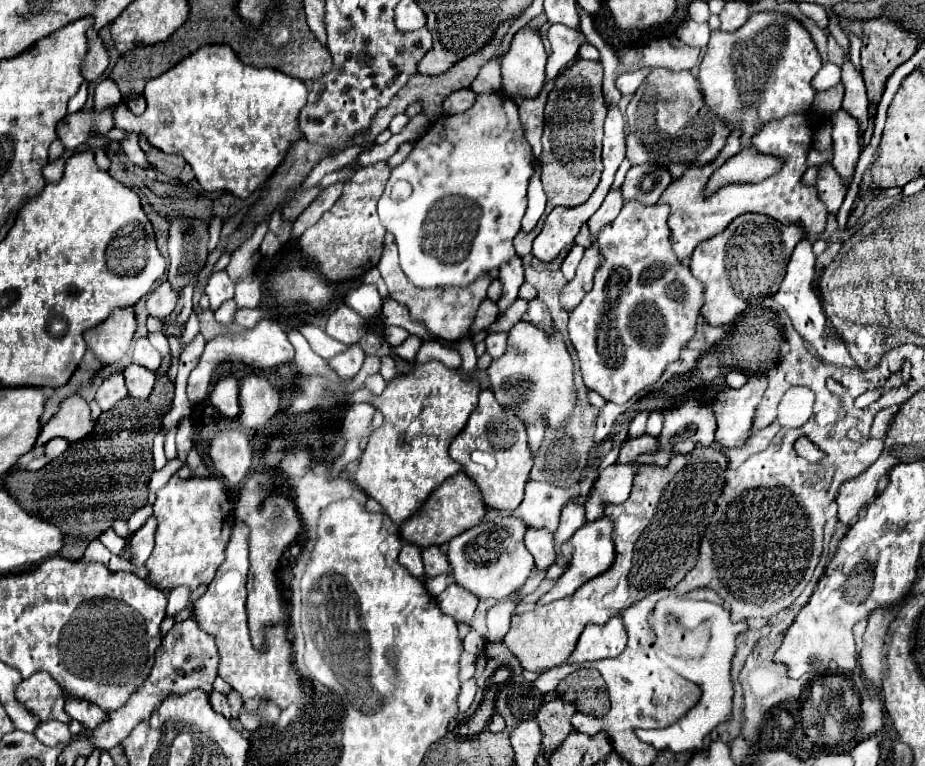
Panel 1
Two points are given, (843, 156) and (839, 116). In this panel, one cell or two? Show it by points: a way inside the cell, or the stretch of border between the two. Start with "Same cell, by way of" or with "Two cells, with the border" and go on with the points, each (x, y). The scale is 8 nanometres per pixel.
Same cell, by way of (851, 144)

